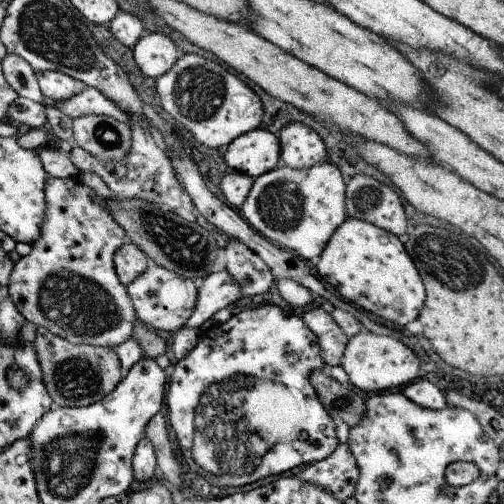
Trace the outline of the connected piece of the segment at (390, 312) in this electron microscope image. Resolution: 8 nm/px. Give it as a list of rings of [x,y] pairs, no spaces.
[[[347,217],[334,231],[322,254],[312,266],[320,275],[320,280],[344,301],[352,302],[354,306],[360,306],[388,322],[406,326],[408,322],[419,317],[425,304],[427,296],[424,282],[412,258],[406,254],[404,243],[395,234],[386,232],[372,223]]]

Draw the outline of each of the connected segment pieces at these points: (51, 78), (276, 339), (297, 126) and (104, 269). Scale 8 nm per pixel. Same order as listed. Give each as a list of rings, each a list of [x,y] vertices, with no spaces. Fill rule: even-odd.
[[[38,71],[36,79],[41,94],[48,102],[62,103],[83,92],[87,85],[59,71]]]
[[[263,305],[259,308],[242,310],[239,314],[232,315],[225,323],[214,323],[200,334],[198,344],[190,354],[175,362],[166,392],[163,411],[166,413],[170,431],[174,432],[178,440],[184,460],[185,456],[193,458],[202,470],[211,472],[204,474],[204,478],[208,478],[212,484],[240,488],[268,476],[280,476],[302,464],[312,464],[328,458],[340,443],[336,434],[336,421],[320,404],[316,391],[310,384],[310,374],[321,370],[324,364],[318,338],[304,324],[301,313],[286,312],[277,305]],[[286,386],[290,390],[300,390],[306,396],[306,402],[310,404],[308,408],[310,412],[304,412],[306,434],[302,441],[297,441],[297,436],[294,436],[296,400],[292,398]],[[264,404],[272,404],[272,424],[270,422],[266,424]],[[288,436],[293,436],[291,441],[280,442],[282,438],[286,439]]]
[[[303,123],[286,124],[276,132],[276,136],[281,144],[281,164],[306,170],[318,162],[328,160],[322,138]]]
[[[46,176],[45,182],[45,218],[43,219],[41,228],[42,234],[40,238],[31,244],[30,253],[21,257],[18,262],[15,262],[14,270],[12,270],[12,276],[10,276],[10,282],[8,285],[10,298],[16,305],[18,312],[28,321],[36,324],[38,327],[47,328],[52,334],[65,338],[68,342],[76,345],[92,345],[98,347],[115,348],[119,344],[126,342],[128,338],[131,338],[134,332],[134,326],[138,321],[136,310],[132,306],[130,296],[128,296],[127,288],[122,286],[122,282],[118,278],[117,272],[114,268],[114,254],[117,250],[120,250],[124,244],[128,242],[128,236],[124,232],[124,228],[121,228],[114,220],[113,216],[109,214],[107,207],[105,206],[105,200],[99,197],[93,190],[83,184],[79,177],[73,178],[55,178]]]

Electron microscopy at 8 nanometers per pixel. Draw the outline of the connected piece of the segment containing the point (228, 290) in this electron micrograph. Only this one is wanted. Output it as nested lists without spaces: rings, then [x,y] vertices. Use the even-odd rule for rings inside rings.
[[[226,268],[208,275],[198,289],[198,302],[192,316],[186,321],[186,328],[198,329],[218,310],[227,308],[240,298],[240,286]]]

